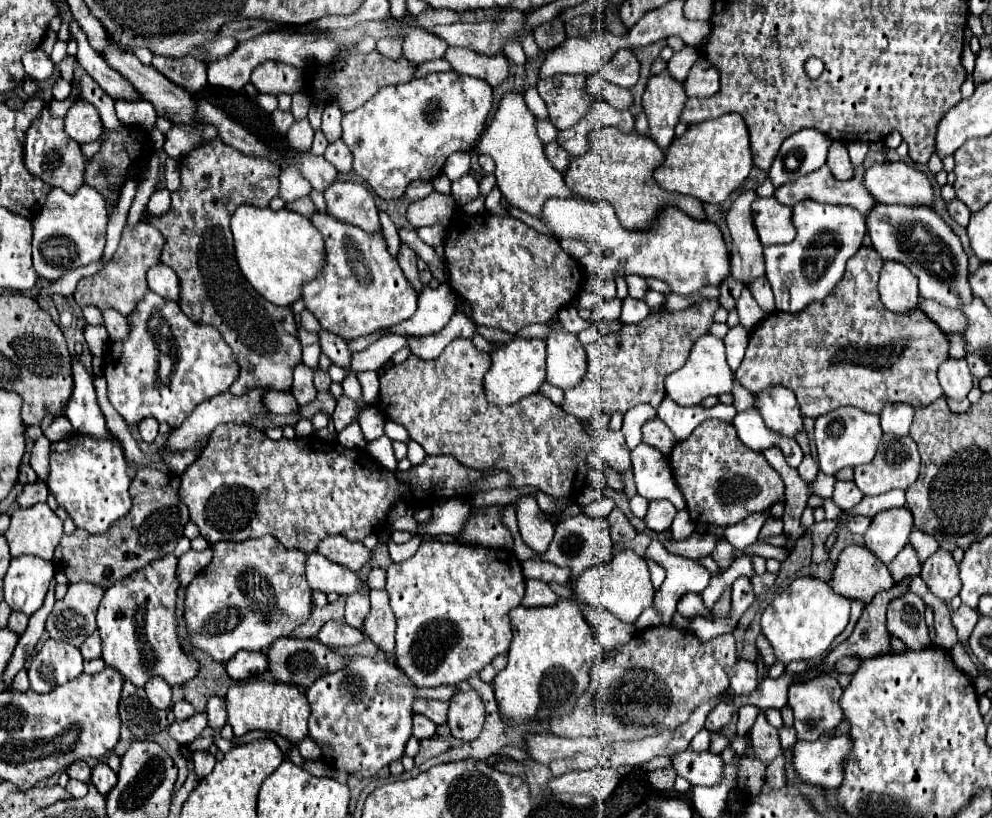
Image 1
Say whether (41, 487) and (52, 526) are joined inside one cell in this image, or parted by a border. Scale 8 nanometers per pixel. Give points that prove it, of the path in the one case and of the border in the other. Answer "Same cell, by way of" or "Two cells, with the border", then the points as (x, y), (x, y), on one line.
Two cells, with the border (17, 507), (30, 508), (35, 504), (46, 503)

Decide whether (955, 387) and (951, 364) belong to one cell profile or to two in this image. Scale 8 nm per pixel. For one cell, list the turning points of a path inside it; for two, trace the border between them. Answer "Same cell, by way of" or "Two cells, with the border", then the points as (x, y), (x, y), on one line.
Same cell, by way of (954, 376)

